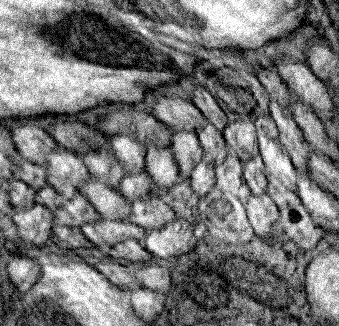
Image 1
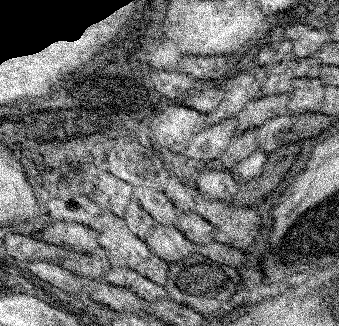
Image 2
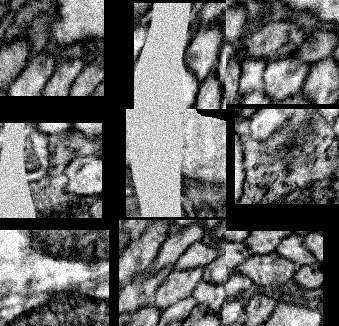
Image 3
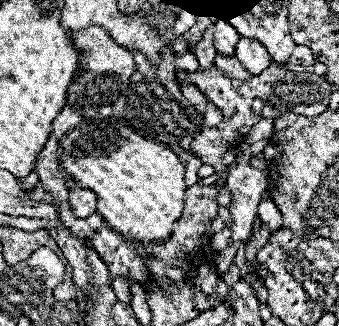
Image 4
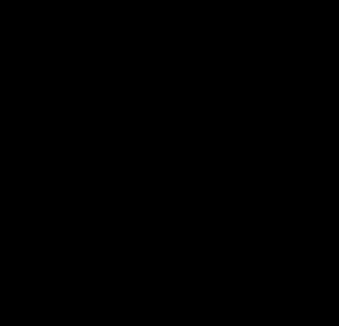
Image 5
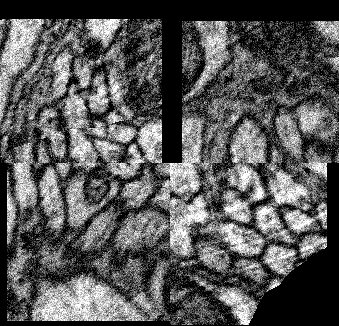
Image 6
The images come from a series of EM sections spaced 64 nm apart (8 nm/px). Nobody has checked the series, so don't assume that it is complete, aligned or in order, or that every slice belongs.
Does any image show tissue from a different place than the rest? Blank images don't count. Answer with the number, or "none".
4

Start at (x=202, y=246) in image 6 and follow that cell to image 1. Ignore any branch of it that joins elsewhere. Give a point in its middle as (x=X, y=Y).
(x=143, y=126)

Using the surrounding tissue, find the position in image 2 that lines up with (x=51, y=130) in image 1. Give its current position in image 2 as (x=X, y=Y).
(x=319, y=118)

